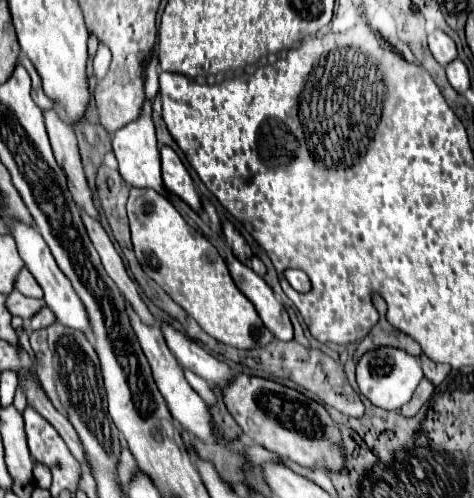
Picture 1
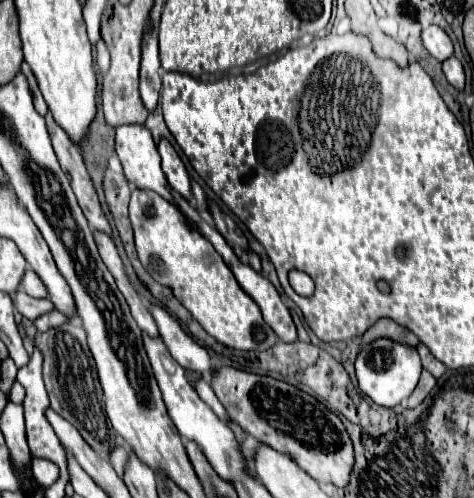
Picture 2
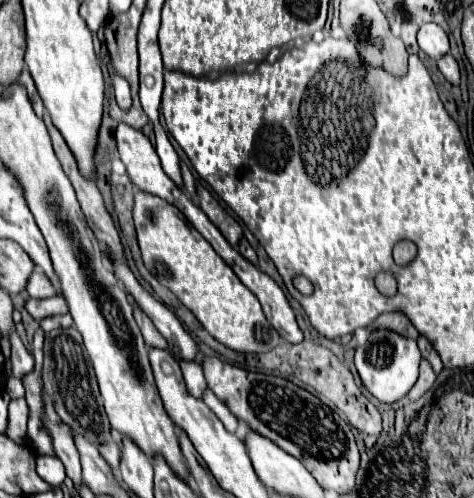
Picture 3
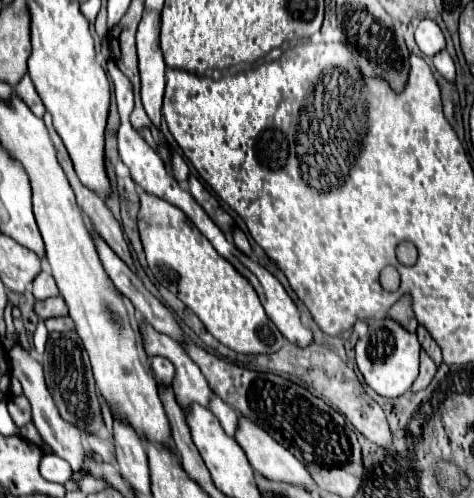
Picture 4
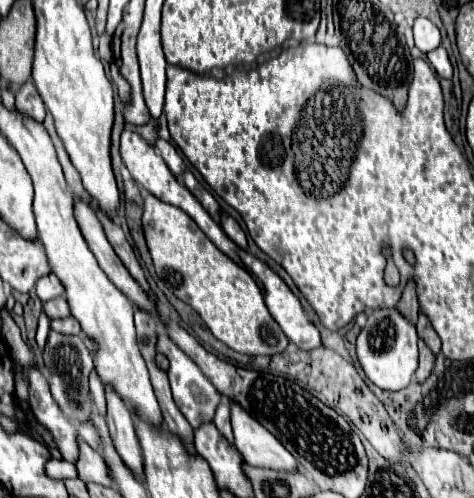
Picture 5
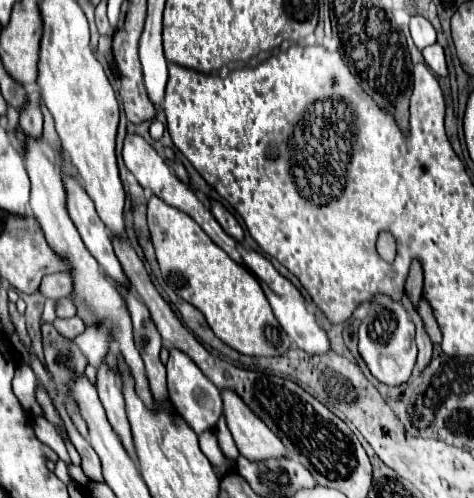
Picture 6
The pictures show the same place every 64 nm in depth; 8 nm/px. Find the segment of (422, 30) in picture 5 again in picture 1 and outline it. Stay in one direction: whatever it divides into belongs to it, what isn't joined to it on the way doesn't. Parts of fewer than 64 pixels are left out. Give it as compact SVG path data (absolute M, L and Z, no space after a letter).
M434 30L428 36L428 46L430 46L430 52L440 66L448 66L458 56L454 40L448 34L444 34L442 30Z

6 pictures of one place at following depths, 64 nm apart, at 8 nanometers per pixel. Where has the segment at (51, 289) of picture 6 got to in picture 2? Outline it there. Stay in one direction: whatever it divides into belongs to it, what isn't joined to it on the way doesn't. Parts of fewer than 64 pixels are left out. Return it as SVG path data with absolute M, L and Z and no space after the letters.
M26 268L24 276L22 276L22 290L32 298L46 298L46 294L48 294L42 280L36 276L36 272L32 272L32 268Z

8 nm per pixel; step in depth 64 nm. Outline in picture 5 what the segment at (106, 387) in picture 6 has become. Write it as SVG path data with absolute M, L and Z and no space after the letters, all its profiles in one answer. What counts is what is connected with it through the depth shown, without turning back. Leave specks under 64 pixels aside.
M110 388L106 390L106 400L108 400L108 428L112 436L114 448L120 452L120 458L128 468L132 468L132 474L138 476L140 482L144 482L144 458L142 458L142 448L136 436L136 428L132 422L132 414L122 402L118 394L114 394Z

